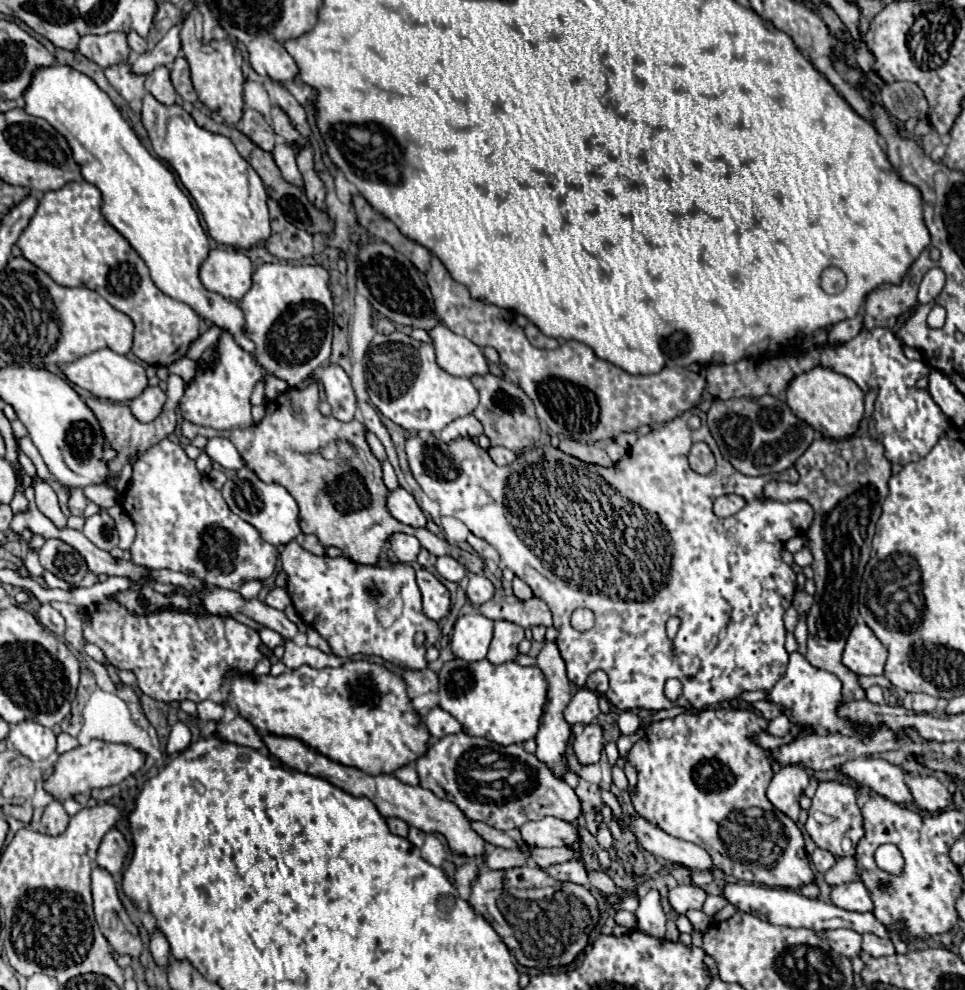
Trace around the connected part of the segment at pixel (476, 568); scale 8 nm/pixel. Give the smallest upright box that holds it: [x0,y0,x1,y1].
[182,382,484,574]

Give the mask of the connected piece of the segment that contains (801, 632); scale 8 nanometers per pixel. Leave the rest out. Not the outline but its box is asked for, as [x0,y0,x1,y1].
[794,616,808,655]

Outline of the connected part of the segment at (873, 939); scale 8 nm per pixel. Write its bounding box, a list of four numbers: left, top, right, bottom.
[862,934,894,958]

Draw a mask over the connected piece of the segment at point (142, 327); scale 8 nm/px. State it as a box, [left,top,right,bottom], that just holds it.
[18,182,200,366]

